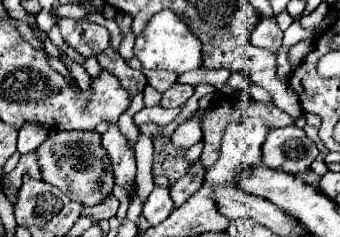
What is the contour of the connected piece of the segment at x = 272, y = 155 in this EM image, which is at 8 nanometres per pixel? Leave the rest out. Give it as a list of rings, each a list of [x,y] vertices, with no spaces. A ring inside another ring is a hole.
[[[297,126],[269,130],[261,150],[265,166],[287,174],[305,172],[319,154],[315,142]]]

